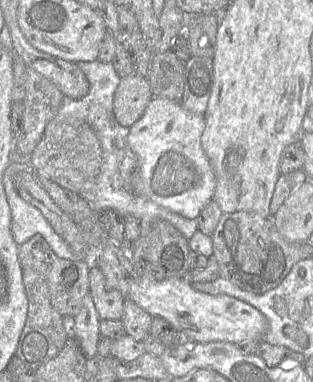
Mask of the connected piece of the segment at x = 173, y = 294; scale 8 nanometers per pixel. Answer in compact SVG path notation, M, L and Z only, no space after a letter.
M137 278L131 282L127 299L133 301L152 317L168 321L177 332L193 338L197 343L261 342L268 322L253 306L227 295L209 295L193 289L187 279L170 278L163 281Z

